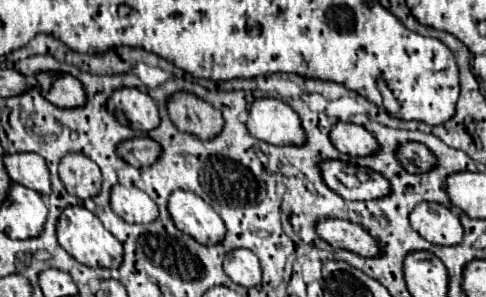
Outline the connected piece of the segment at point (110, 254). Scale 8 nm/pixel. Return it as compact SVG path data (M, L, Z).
M76 205L76 207L66 207L64 213L60 215L58 221L58 243L82 265L88 267L108 267L108 269L116 269L122 263L124 257L124 249L120 245L120 241L104 229L102 221L90 213L86 207Z

